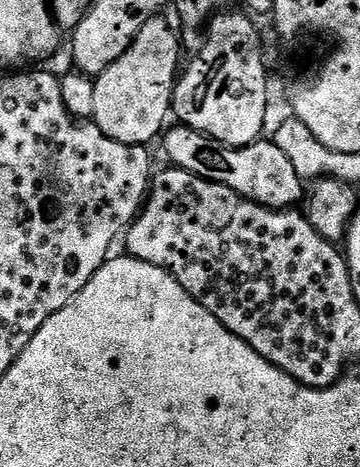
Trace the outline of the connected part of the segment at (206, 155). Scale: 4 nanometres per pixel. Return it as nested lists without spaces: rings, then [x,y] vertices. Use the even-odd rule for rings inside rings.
[[[175,124],[164,133],[161,143],[174,167],[187,170],[196,176],[219,182],[229,189],[235,190],[248,200],[268,208],[287,210],[293,207],[305,196],[305,182],[295,170],[295,166],[275,144],[273,140],[263,138],[246,147],[229,147],[225,143],[212,139],[202,132],[182,124]]]

